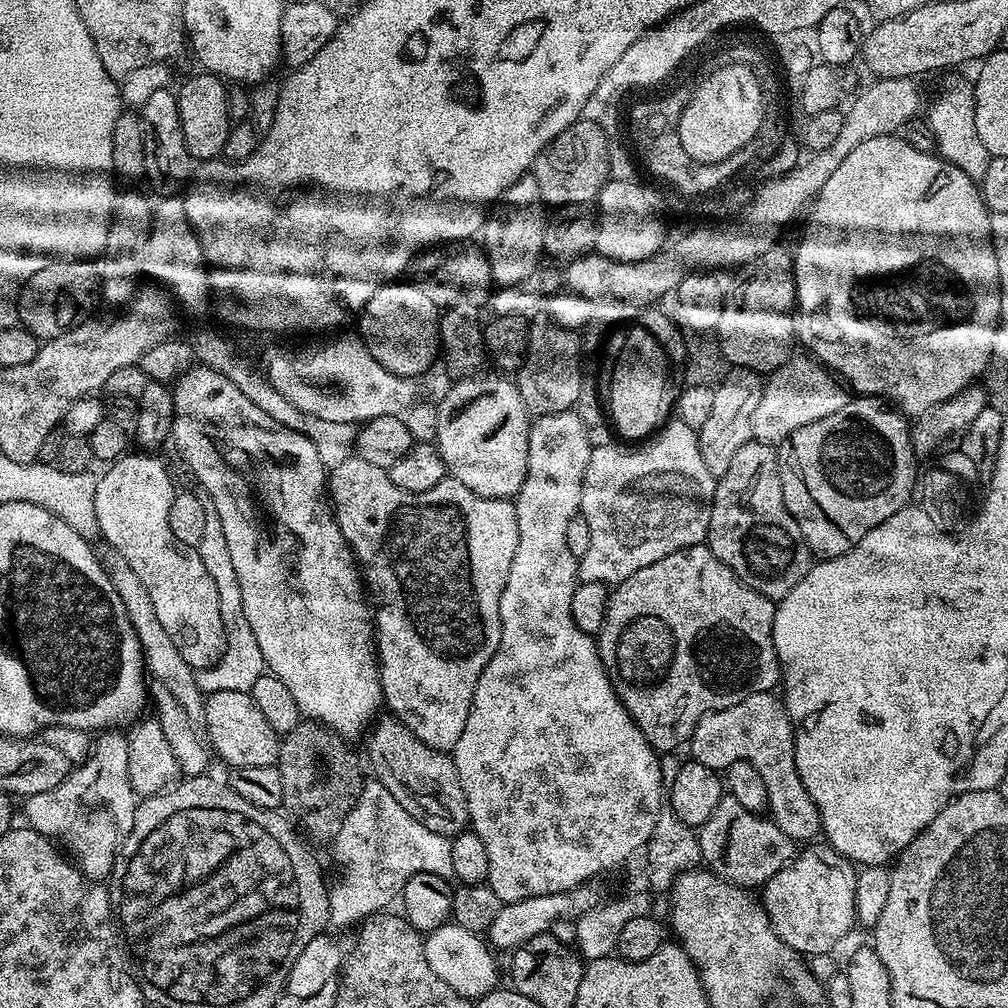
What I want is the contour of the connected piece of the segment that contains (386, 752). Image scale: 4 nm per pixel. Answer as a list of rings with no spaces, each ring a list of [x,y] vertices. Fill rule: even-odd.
[[[391,714],[377,715],[367,736],[366,764],[371,775],[394,794],[395,801],[407,813],[412,814],[427,829],[449,838],[469,827],[468,803],[464,797],[462,782],[458,778],[456,763],[447,751],[432,748],[422,742]]]

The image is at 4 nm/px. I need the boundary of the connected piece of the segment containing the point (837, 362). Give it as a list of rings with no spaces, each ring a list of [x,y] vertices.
[[[893,134],[890,136],[875,136],[866,142],[862,142],[862,146],[857,146],[855,150],[850,150],[849,156],[842,161],[842,166],[838,166],[838,170],[834,170],[834,174],[830,174],[830,178],[826,182],[826,186],[822,186],[820,195],[816,197],[811,205],[812,221],[808,224],[808,229],[804,232],[804,237],[800,240],[800,245],[794,248],[794,267],[796,270],[796,307],[794,315],[796,317],[796,335],[799,343],[805,344],[809,348],[811,355],[815,357],[819,363],[823,364],[829,372],[835,374],[853,393],[863,394],[865,396],[879,396],[893,404],[904,413],[908,418],[919,418],[928,411],[929,408],[936,404],[941,404],[943,400],[949,400],[954,394],[958,394],[964,388],[975,385],[976,380],[984,371],[987,370],[988,364],[993,363],[992,347],[994,346],[994,334],[996,327],[1000,324],[1000,283],[998,282],[998,258],[994,256],[994,242],[992,241],[992,231],[990,230],[990,213],[988,207],[984,204],[984,199],[980,193],[980,186],[977,181],[970,178],[970,174],[966,174],[944,159],[939,154],[933,154],[931,151],[916,148],[908,138],[902,138]]]

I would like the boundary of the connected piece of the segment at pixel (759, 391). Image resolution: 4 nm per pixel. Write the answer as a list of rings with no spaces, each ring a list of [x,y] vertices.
[[[732,368],[729,373],[721,384],[715,385],[714,411],[698,430],[702,462],[706,462],[712,475],[717,478],[726,474],[734,454],[738,454],[738,450],[742,450],[742,446],[746,446],[752,439],[754,410],[758,410],[758,402],[762,402],[765,386],[761,373],[752,372],[748,368]]]

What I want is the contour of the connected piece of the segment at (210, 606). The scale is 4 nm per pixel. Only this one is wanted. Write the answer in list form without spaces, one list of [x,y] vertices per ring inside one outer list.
[[[144,450],[136,451],[140,452],[125,454],[122,459],[107,465],[103,469],[104,473],[99,473],[97,492],[94,494],[96,528],[113,544],[112,548],[124,556],[126,562],[133,567],[138,578],[145,584],[150,599],[154,602],[158,621],[162,622],[166,633],[170,634],[182,658],[193,669],[212,668],[222,658],[225,643],[222,614],[219,613],[218,590],[215,588],[214,578],[207,573],[198,552],[191,547],[183,546],[171,534],[168,515],[178,488],[172,485],[172,476],[168,473],[167,466],[156,457],[156,454],[149,454]]]

